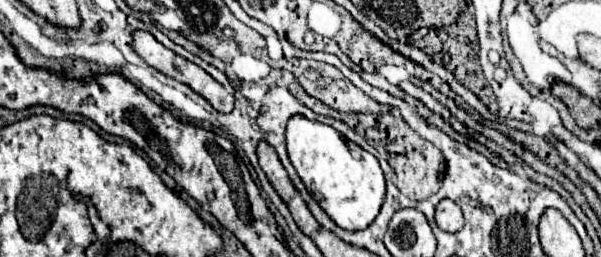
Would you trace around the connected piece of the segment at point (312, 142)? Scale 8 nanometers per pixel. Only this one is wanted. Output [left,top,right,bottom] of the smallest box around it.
[286,115,386,231]

